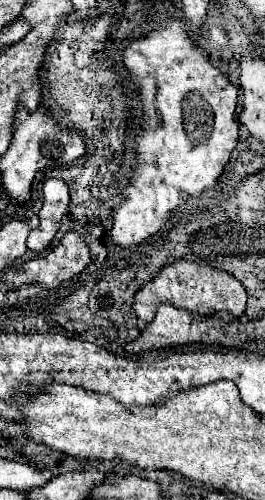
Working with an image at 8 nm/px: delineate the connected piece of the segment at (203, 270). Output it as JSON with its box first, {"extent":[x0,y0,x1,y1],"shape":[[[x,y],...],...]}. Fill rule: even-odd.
{"extent":[133,260,247,324],"shape":[[[175,260],[173,264],[163,266],[163,270],[159,270],[159,274],[137,292],[135,304],[133,304],[133,314],[137,316],[137,324],[141,324],[141,322],[149,324],[155,318],[155,312],[161,302],[163,304],[169,302],[175,308],[185,308],[189,312],[199,312],[199,314],[227,310],[239,318],[245,312],[247,294],[245,294],[243,284],[223,270],[215,270],[211,266],[201,266],[201,264],[189,262],[189,260]]]}

